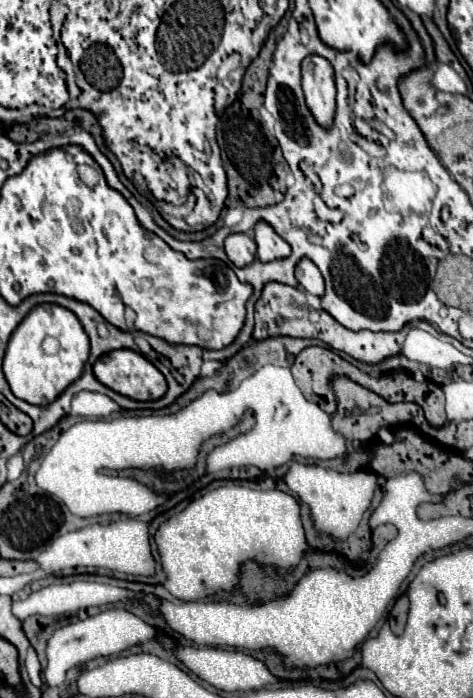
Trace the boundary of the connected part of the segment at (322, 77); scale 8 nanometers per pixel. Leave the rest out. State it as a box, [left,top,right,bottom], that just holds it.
[302,56,336,128]

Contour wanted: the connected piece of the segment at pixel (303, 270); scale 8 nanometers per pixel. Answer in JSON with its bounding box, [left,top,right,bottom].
[296,258,324,298]

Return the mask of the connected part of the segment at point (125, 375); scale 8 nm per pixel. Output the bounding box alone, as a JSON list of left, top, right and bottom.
[94,350,168,402]

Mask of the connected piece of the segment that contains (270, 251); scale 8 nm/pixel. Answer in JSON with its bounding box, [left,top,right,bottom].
[254,222,292,262]

